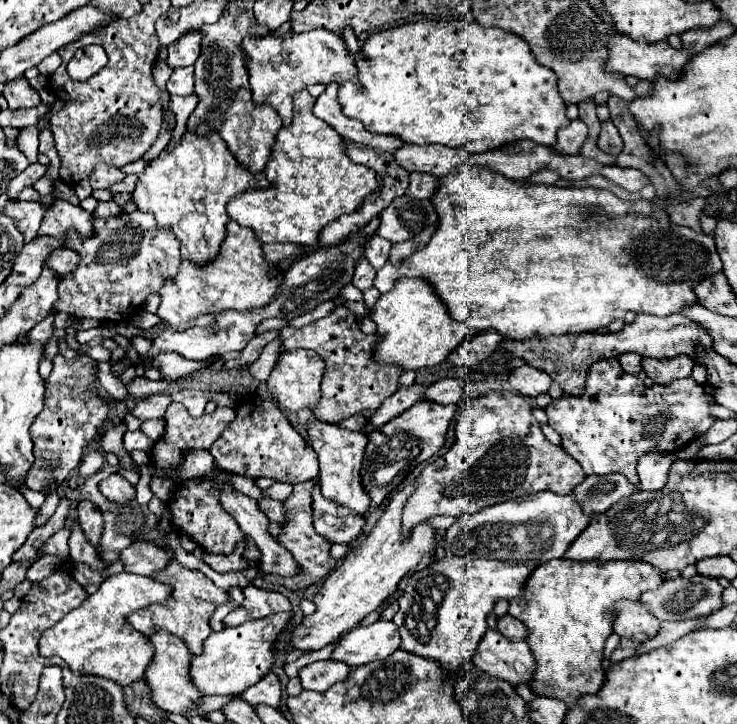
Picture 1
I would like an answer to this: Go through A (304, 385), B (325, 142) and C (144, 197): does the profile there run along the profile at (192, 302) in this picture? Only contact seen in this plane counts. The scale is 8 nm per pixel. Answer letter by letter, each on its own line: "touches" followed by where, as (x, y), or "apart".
A: apart
B: touches (248, 228)
C: touches (216, 253)

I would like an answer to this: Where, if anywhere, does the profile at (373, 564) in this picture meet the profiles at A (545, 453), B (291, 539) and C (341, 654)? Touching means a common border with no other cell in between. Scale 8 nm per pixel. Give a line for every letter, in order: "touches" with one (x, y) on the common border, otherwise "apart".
A: touches (401, 516)
B: touches (330, 571)
C: touches (348, 631)

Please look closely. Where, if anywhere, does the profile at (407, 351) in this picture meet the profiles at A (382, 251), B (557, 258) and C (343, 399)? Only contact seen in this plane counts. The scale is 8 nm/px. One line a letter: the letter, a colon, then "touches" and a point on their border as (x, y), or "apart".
A: apart
B: touches (436, 296)
C: touches (379, 362)

